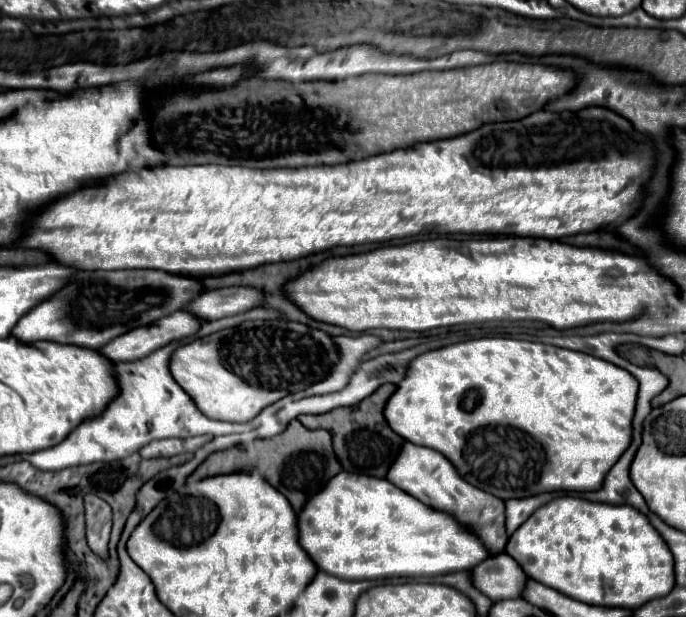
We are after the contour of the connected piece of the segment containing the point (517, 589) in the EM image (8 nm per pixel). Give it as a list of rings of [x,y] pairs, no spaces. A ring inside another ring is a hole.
[[[501,553],[493,555],[491,559],[483,559],[483,563],[477,563],[471,567],[471,583],[475,589],[483,591],[489,599],[519,599],[523,585],[527,581],[527,575],[521,571],[519,563]]]

